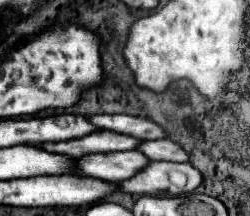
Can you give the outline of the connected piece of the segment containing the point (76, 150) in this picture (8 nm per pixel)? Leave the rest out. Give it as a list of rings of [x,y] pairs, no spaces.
[[[97,130],[93,134],[75,138],[75,140],[65,140],[59,144],[29,144],[29,146],[37,146],[43,148],[51,154],[67,154],[67,156],[85,156],[85,154],[93,154],[93,152],[113,152],[113,150],[133,150],[141,140],[133,138],[133,136],[125,136],[125,134],[117,134],[117,132],[103,132]]]

